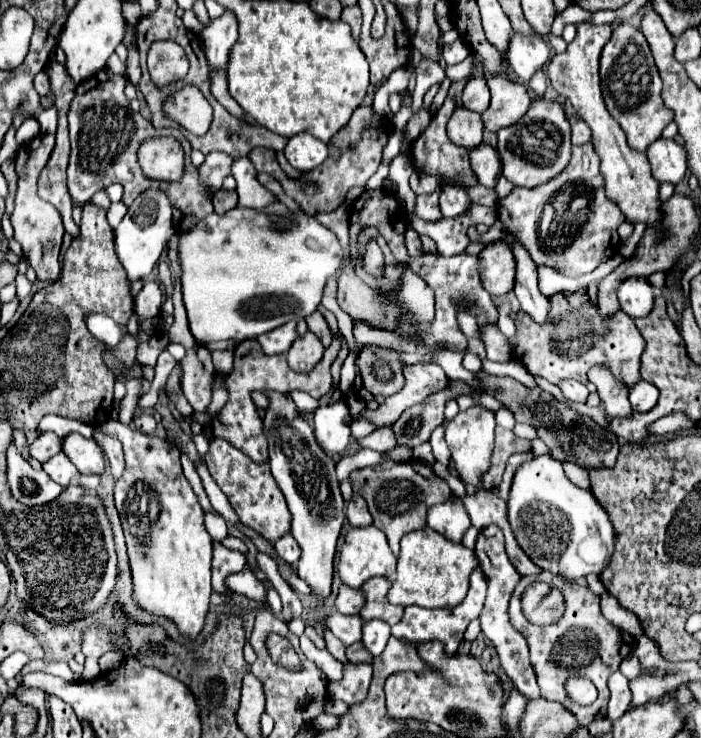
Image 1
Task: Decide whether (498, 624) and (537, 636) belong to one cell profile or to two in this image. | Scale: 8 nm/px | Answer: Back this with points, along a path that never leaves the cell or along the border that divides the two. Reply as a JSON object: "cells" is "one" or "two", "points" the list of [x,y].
{"cells":"two","points":[[521,577],[518,586],[512,593],[508,615],[510,623],[526,638],[541,698]]}

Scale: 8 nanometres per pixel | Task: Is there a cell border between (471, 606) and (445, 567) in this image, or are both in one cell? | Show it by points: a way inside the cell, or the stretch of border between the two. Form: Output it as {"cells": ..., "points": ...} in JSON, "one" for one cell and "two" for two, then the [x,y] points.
{"cells":"two","points":[[404,608],[409,606],[425,608],[456,607],[466,598],[469,589],[469,578],[478,569]]}

